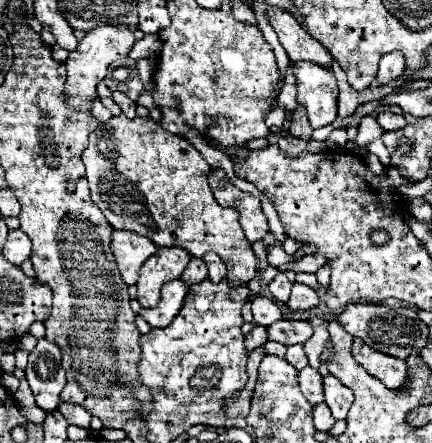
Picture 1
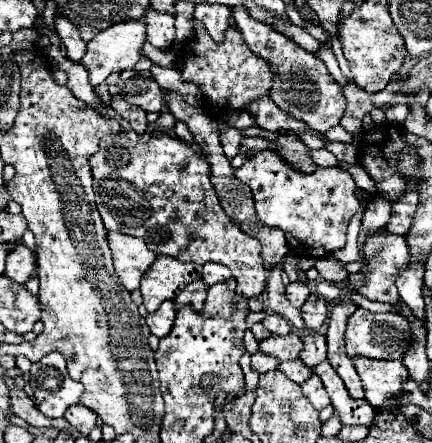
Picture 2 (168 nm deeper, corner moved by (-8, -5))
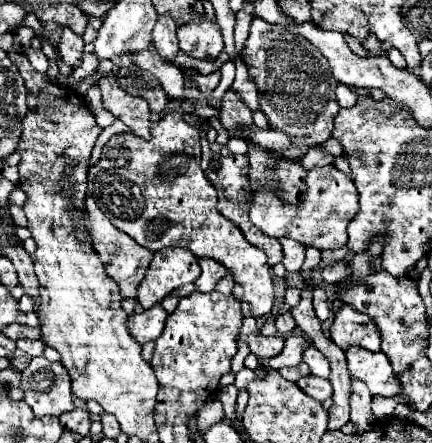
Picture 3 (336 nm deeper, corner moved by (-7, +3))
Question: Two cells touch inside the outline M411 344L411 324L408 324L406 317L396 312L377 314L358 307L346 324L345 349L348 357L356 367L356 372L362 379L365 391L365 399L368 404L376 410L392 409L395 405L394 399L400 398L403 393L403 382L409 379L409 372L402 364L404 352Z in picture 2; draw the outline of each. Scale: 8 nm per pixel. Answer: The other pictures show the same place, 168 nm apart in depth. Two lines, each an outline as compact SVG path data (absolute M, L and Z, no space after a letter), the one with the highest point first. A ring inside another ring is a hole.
M358 307L346 324L345 349L349 358L365 356L375 360L403 361L404 352L411 344L411 324L396 312L377 314Z
M355 356L351 360L362 379L365 399L368 404L376 410L392 409L395 405L394 399L400 398L403 393L403 382L409 379L409 372L402 361L375 360L365 358L365 356Z

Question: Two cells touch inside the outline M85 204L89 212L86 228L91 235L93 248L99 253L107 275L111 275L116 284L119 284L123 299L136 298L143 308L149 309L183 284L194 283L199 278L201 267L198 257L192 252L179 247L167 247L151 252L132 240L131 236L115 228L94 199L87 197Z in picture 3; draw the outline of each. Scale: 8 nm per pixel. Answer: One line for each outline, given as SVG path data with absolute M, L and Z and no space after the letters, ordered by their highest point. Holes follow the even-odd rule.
M87 197L85 204L89 212L86 228L91 235L93 248L96 248L96 252L99 253L99 257L101 257L106 268L107 275L111 275L116 284L119 284L123 299L136 298L138 286L145 277L147 267L151 265L154 252L139 245L122 230L115 228L115 225L109 221L102 209L94 202L94 199Z
M179 247L158 249L138 286L136 300L143 308L152 308L183 284L194 283L200 274L198 257L192 252Z

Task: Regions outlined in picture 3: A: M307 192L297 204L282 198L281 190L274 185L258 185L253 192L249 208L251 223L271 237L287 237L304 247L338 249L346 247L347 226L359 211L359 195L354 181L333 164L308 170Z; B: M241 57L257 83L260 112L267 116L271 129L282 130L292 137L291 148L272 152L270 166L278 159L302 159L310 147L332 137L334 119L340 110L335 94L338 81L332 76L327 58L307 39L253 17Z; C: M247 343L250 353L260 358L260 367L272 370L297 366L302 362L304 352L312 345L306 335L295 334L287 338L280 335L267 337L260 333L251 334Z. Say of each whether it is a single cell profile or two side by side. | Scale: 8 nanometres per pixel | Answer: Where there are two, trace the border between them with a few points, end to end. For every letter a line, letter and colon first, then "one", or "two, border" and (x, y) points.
A: one
B: one
C: two, border (286, 338), (282, 349), (277, 355), (260, 359)

